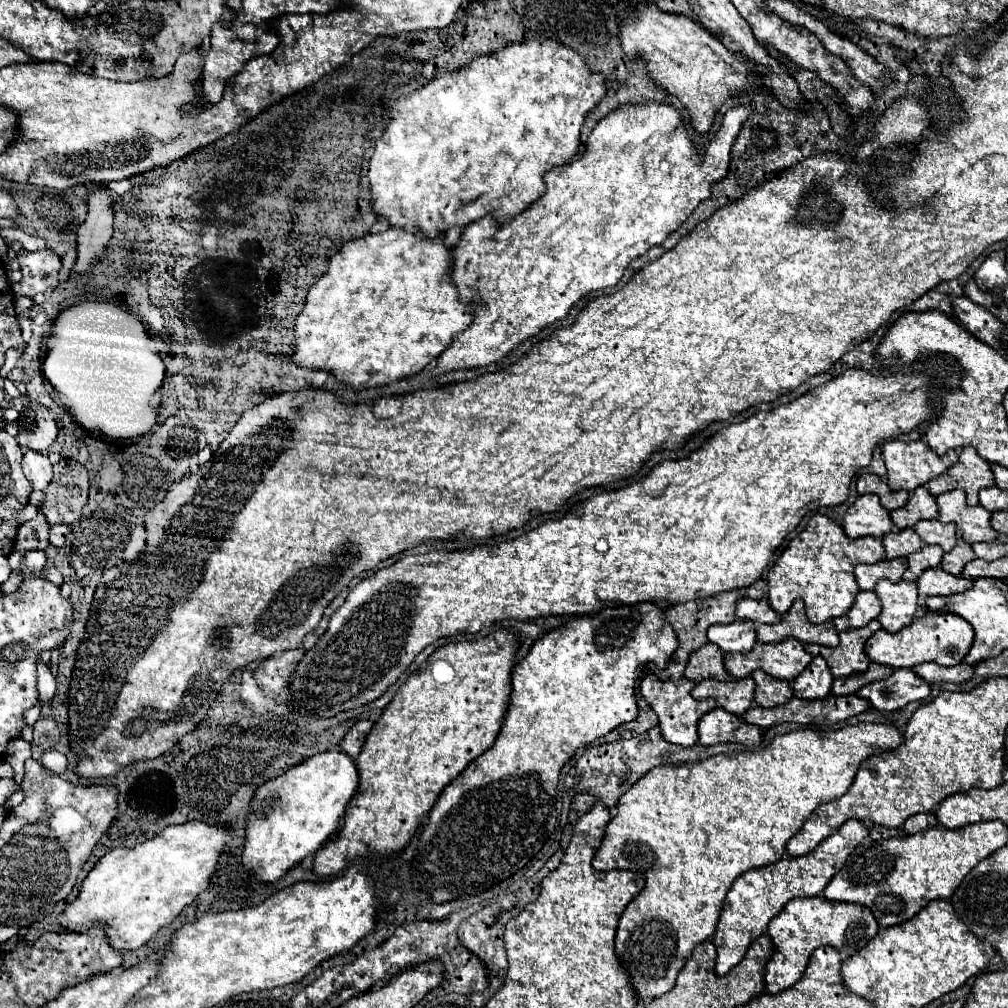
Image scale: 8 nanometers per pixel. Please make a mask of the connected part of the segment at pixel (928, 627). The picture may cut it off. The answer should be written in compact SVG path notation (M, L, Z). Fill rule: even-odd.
M928 612L926 616L914 620L908 628L890 634L886 630L878 630L872 634L864 646L870 662L892 666L892 668L912 668L922 662L936 662L940 666L956 666L964 660L974 640L972 626L956 616L956 614L942 614L942 612Z

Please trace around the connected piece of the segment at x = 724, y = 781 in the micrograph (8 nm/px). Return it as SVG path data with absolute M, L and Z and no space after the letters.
M860 722L856 726L846 726L834 732L814 732L814 730L794 730L782 736L776 736L766 748L756 750L756 752L730 752L730 754L718 754L712 756L708 760L702 762L686 762L686 764L668 764L668 766L656 766L650 774L642 776L616 804L618 814L610 820L610 824L606 826L604 838L600 848L594 854L594 862L592 866L600 872L612 870L612 868L624 868L624 870L632 870L632 872L642 872L646 878L646 886L644 890L626 906L620 924L618 924L618 934L616 934L616 954L622 962L622 966L628 970L632 984L638 992L638 996L644 998L656 998L668 990L674 988L676 976L682 970L682 966L686 964L686 960L690 958L692 950L696 944L708 940L714 936L714 928L718 924L718 916L722 910L722 902L726 898L726 892L730 888L730 884L744 872L752 870L752 868L762 868L768 864L774 864L776 860L780 860L786 854L786 842L802 828L802 824L808 820L808 816L820 806L826 804L834 798L840 798L842 794L846 794L846 790L850 788L860 764L870 758L872 754L880 754L886 750L896 750L896 746L902 744L902 734L898 728L890 726L890 724L872 724L872 722Z

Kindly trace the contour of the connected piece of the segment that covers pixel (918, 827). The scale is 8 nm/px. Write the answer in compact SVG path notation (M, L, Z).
M922 812L922 814L914 814L904 822L904 832L906 834L918 834L922 830L934 828L938 826L938 818L934 812Z

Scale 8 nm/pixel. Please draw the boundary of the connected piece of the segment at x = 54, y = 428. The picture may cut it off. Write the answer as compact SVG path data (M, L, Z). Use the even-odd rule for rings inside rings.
M32 404L20 412L18 418L18 444L26 450L44 452L58 436L58 422L46 406Z

